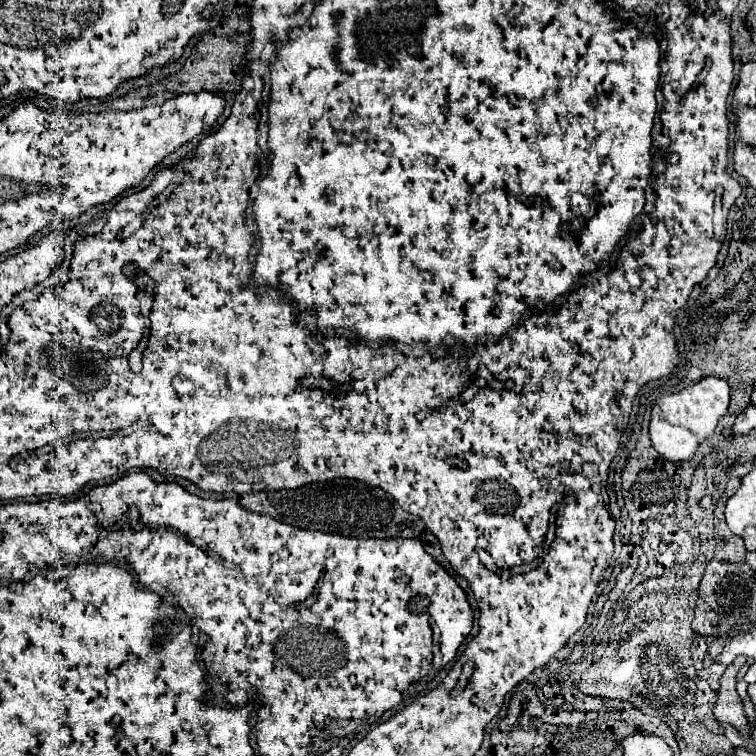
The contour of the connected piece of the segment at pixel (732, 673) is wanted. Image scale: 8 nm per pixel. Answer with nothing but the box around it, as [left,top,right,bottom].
[714,656,748,734]

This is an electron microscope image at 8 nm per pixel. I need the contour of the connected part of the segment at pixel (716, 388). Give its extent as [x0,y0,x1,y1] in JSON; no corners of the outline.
[650,376,730,464]

